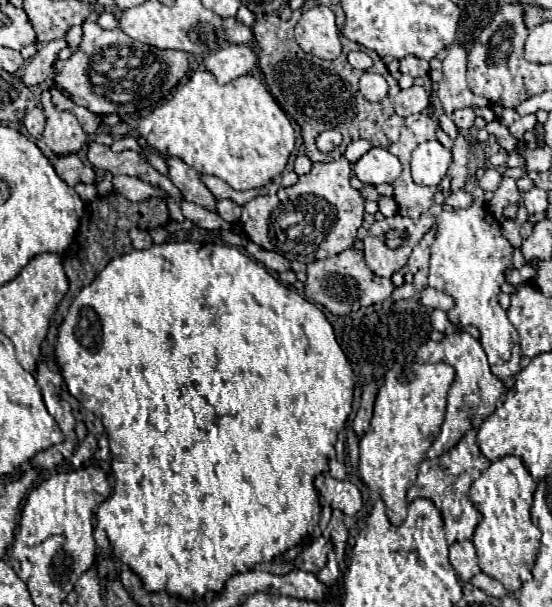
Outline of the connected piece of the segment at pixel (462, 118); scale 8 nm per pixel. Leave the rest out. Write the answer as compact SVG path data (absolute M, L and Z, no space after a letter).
M462 108L462 110L452 112L450 118L454 120L454 124L458 126L460 130L468 130L468 128L472 128L472 124L474 124L474 110L472 110L472 108Z

